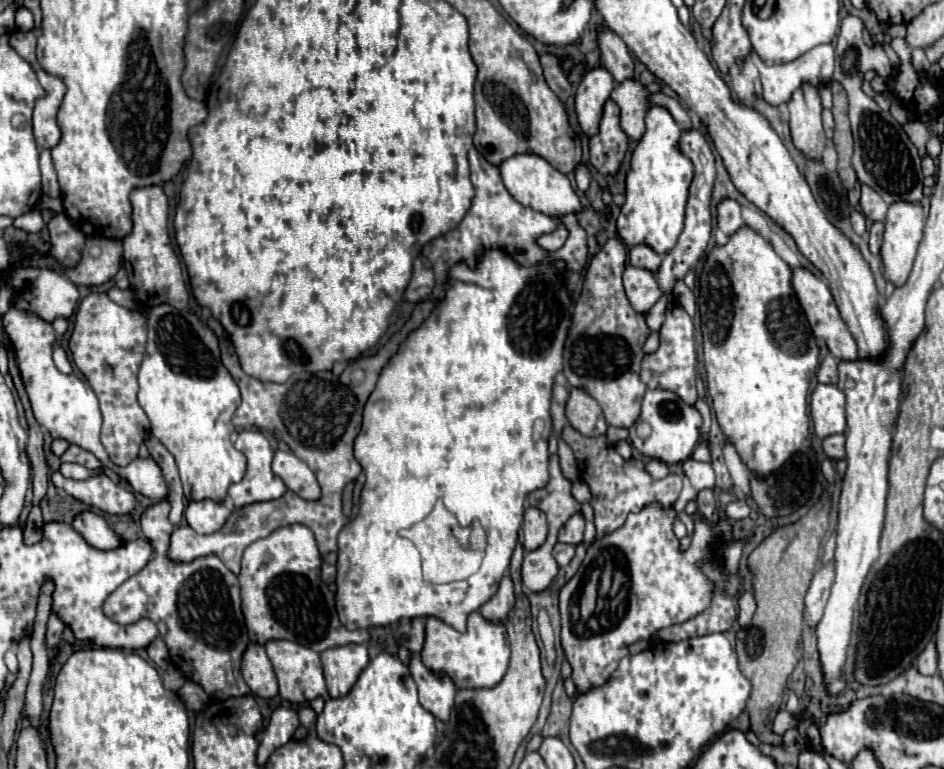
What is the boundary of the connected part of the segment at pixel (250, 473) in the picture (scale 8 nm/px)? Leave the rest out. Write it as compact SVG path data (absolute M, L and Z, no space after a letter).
M241 430L235 440L235 448L245 454L247 472L239 484L229 488L233 506L241 508L245 504L281 498L287 488L283 480L271 472L273 450L269 440L259 430Z

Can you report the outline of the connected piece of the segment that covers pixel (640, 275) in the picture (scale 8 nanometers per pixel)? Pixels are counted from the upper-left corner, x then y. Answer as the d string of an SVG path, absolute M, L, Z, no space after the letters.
M635 266L625 268L623 288L625 288L625 294L627 294L629 302L633 304L633 310L641 312L641 314L647 314L651 310L651 306L661 296L655 274L647 272L643 268L635 268Z

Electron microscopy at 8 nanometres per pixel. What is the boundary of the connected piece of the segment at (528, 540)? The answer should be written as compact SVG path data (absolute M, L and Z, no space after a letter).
M529 506L525 510L523 534L525 534L525 542L523 542L525 550L535 550L545 542L545 538L547 538L547 520L545 520L545 514L539 508Z

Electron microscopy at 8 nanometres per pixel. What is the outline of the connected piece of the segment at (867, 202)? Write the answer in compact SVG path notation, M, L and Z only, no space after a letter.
M863 186L861 190L861 210L869 222L883 222L887 214L887 202L869 186Z

